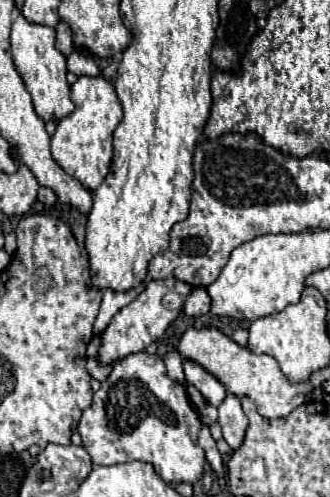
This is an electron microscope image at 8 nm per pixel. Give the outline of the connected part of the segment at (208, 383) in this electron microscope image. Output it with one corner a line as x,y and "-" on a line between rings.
184,361
184,373
188,383
194,385
210,405
218,407
224,401
226,387
208,371
204,371
200,365
196,365
194,361

